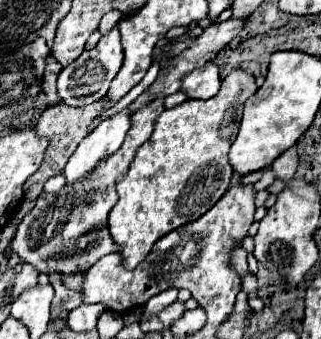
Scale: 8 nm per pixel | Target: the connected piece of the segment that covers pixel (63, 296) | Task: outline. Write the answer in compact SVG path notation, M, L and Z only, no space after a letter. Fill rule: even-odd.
M51 273L48 274L48 277L55 290L50 320L59 316L63 317L63 314L68 314L72 309L82 304L81 294L79 292L75 293L63 285L61 273Z

